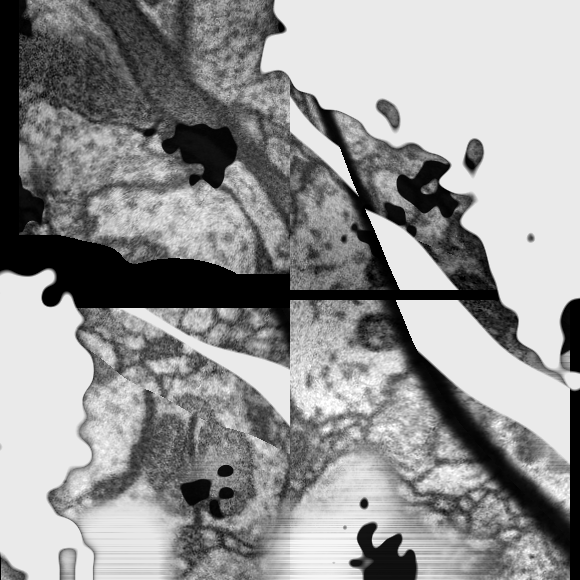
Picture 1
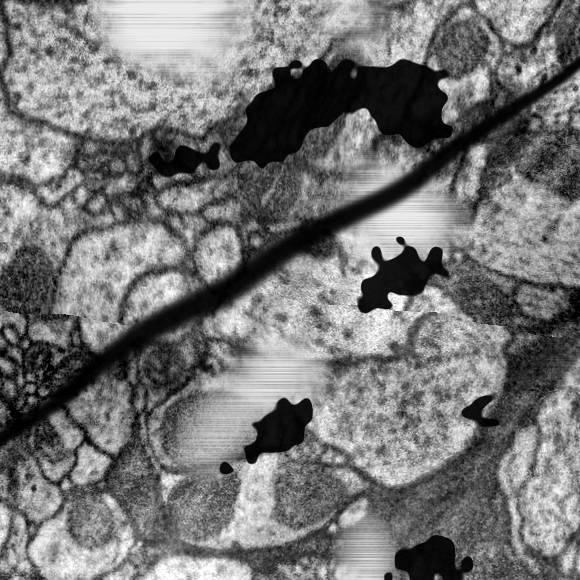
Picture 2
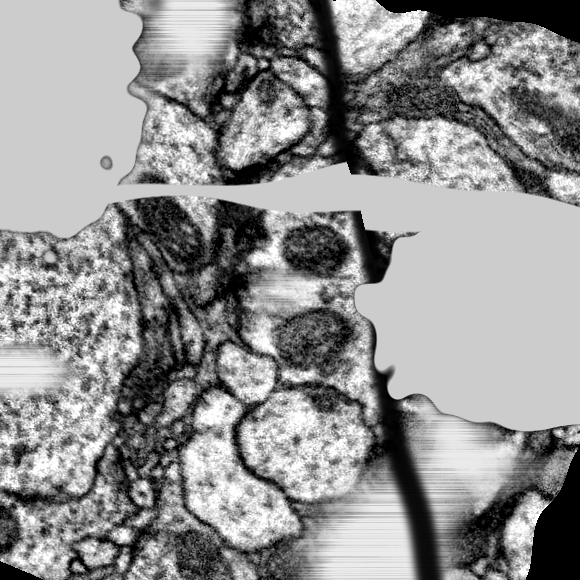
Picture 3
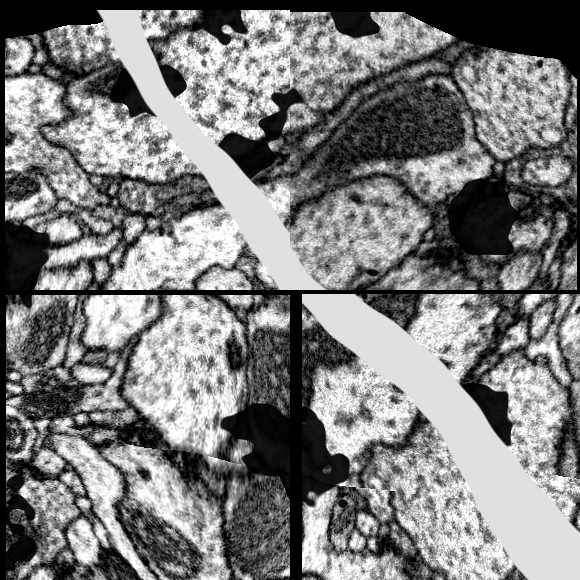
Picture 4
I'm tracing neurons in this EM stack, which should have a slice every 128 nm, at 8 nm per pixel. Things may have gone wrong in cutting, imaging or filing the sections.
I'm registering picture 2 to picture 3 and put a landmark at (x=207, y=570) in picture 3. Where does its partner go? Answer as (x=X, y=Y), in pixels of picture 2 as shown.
(x=29, y=282)

